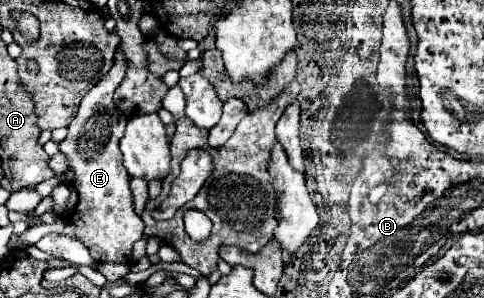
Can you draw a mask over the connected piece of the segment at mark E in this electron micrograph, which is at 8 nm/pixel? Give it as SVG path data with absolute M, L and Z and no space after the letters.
M115 52L115 64L113 68L107 72L107 76L93 86L81 100L79 104L79 112L73 118L73 122L69 124L69 134L67 138L61 142L61 152L67 156L68 169L75 170L75 178L69 183L71 194L67 201L62 218L74 224L77 227L77 238L89 248L91 256L95 262L123 262L123 264L131 264L131 248L133 242L137 242L143 236L143 220L135 214L133 208L133 194L129 190L129 174L125 170L125 166L121 164L121 150L119 150L119 140L123 136L125 130L125 116L115 108L113 104L113 92L115 88L121 84L123 76L125 76L125 58L121 56L121 52Z

